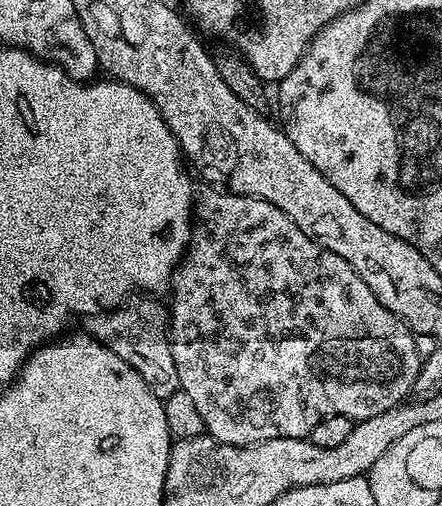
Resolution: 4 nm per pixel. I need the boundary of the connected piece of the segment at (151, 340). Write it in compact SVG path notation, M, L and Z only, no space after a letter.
M125 304L120 308L84 315L84 333L111 348L111 352L115 352L119 360L127 360L127 364L131 364L131 368L135 368L135 372L143 376L143 380L157 393L158 398L170 398L178 393L179 372L175 368L175 356L171 356L166 323L133 305Z

